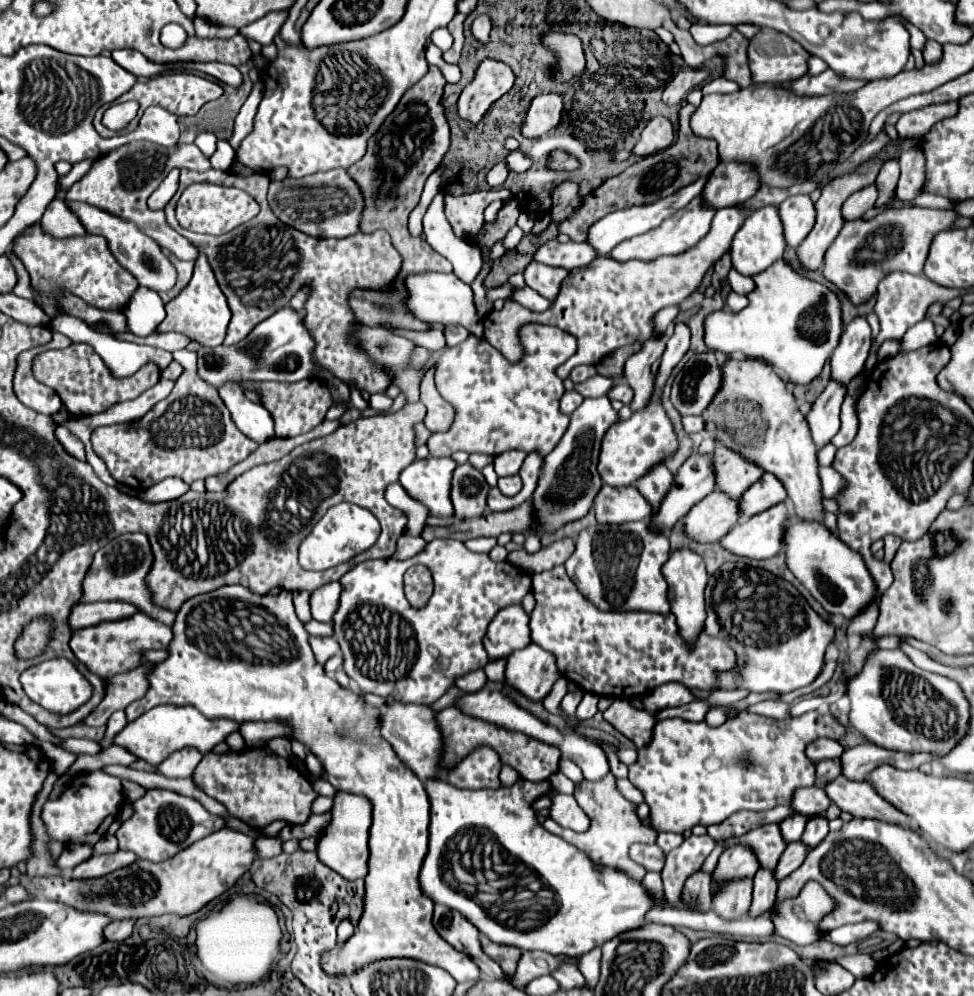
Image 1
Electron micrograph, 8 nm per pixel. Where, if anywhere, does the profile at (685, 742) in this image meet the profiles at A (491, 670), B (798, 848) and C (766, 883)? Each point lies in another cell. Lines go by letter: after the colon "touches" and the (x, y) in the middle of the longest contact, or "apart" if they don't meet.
A: apart
B: apart
C: apart

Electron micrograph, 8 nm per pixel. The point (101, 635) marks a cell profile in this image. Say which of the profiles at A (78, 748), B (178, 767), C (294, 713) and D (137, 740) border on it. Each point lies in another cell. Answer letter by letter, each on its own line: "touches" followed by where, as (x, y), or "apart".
A: apart
B: apart
C: touches (172, 639)
D: apart

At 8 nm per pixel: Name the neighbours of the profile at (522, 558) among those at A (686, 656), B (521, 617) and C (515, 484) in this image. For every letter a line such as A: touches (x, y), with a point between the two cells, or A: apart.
A: touches (547, 570)
B: apart
C: apart

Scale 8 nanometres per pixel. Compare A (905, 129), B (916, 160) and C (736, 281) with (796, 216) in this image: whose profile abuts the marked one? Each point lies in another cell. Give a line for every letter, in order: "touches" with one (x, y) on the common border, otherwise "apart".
A: apart
B: apart
C: apart

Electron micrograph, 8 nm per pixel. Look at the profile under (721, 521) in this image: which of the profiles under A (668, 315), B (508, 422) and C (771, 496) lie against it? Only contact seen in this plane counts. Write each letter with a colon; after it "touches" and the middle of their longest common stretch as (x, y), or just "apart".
A: apart
B: apart
C: touches (739, 509)

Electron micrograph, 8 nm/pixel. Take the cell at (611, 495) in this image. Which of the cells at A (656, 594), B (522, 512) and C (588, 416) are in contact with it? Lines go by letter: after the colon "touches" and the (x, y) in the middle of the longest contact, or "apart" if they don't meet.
A: touches (624, 522)
B: apart
C: touches (596, 495)

